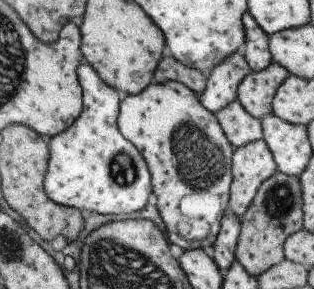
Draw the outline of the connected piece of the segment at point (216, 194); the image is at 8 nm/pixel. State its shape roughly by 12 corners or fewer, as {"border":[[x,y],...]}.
{"border":[[182,82],[122,99],[167,240],[211,246],[232,154]]}

